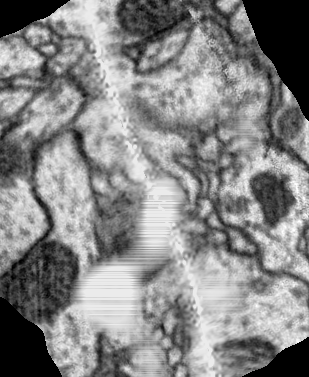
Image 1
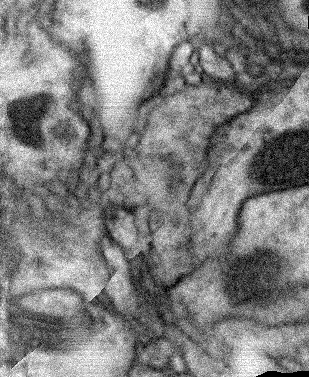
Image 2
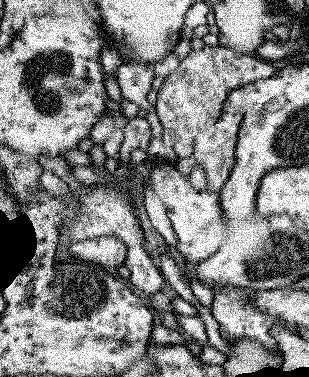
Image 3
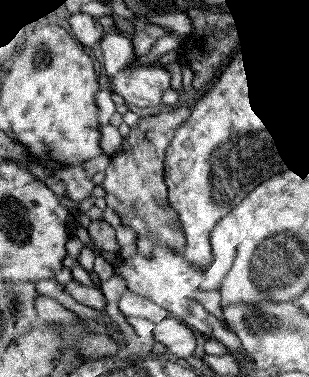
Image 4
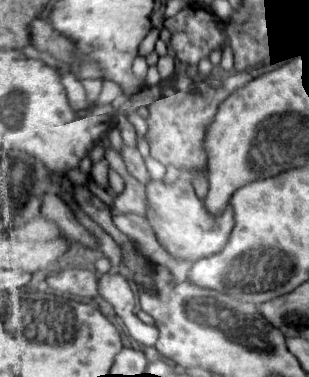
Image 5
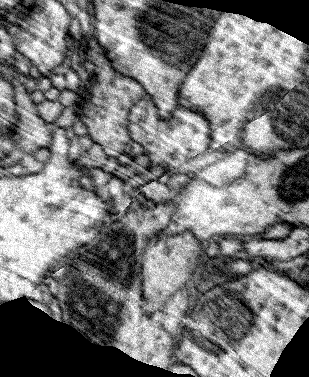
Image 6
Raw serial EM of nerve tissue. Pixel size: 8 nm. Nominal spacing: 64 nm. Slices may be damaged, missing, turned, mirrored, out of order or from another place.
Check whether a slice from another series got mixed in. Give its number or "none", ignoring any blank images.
none

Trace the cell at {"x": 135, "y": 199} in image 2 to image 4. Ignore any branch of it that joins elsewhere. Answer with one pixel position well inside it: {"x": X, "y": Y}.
{"x": 125, "y": 236}

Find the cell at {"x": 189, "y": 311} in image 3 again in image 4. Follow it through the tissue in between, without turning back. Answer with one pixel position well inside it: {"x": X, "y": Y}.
{"x": 213, "y": 347}

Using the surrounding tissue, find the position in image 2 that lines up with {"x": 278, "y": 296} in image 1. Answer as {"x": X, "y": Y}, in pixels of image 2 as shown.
{"x": 77, "y": 26}

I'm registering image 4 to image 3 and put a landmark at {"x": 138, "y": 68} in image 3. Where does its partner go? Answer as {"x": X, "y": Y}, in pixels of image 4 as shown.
{"x": 69, "y": 171}

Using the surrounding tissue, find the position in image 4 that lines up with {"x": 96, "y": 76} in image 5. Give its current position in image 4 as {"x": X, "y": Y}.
{"x": 73, "y": 164}

